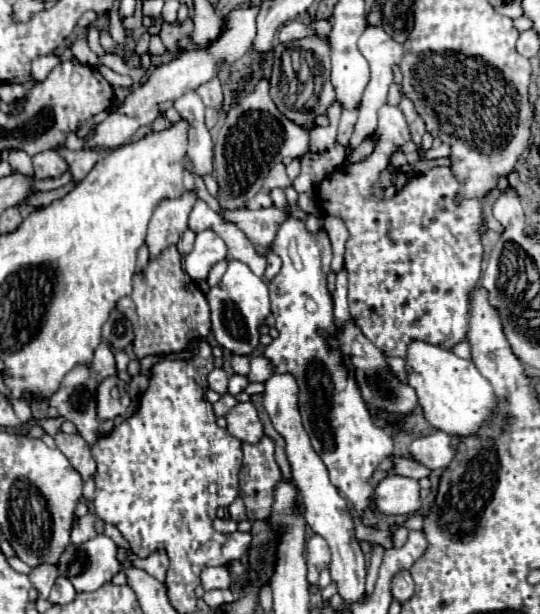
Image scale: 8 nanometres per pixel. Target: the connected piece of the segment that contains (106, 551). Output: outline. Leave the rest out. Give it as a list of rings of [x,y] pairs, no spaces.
[[[96,535],[94,539],[82,545],[68,545],[60,557],[58,573],[66,577],[74,585],[76,591],[96,591],[98,587],[108,583],[112,575],[116,575],[122,569],[116,559],[116,549],[118,549],[116,543],[112,543],[112,539],[106,535]]]

